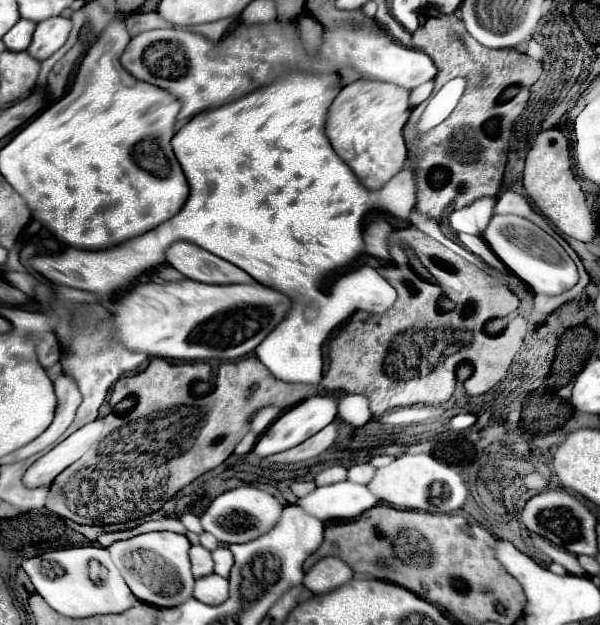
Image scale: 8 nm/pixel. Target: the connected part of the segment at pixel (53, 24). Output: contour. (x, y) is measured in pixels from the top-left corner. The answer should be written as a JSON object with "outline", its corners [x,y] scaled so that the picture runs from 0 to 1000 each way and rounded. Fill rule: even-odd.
{"outline":[[[107,26],[63,35],[53,67],[47,74],[47,86],[67,99],[83,93],[110,67],[117,48],[120,48],[120,35]]]}

